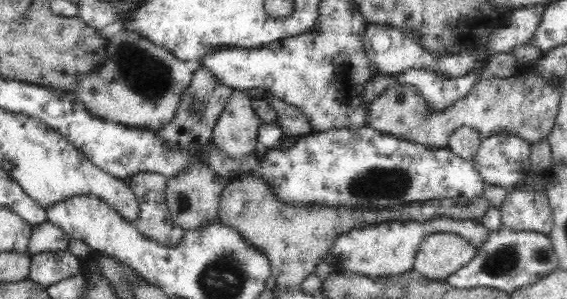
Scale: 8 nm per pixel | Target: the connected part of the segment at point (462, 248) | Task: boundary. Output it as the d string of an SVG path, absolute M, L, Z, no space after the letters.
M428 234L418 248L413 270L429 280L444 281L466 266L476 253L474 245L456 234Z

